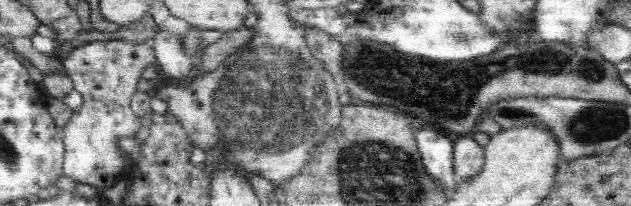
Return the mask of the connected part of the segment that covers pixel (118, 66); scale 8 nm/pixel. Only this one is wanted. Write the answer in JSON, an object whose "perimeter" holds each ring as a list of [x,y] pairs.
{"perimeter":[[[109,40],[87,43],[73,49],[62,65],[74,89],[83,97],[83,104],[74,111],[63,129],[65,146],[64,174],[77,182],[91,184],[98,189],[111,188],[125,167],[125,153],[120,151],[121,138],[133,138],[141,128],[141,120],[131,109],[131,99],[137,94],[137,83],[143,68],[156,60],[147,43],[131,44]]]}

